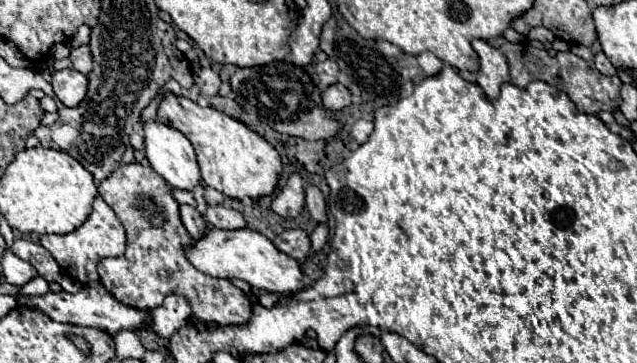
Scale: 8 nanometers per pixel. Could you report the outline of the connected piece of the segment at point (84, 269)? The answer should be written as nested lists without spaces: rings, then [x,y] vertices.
[[[97,196],[93,202],[93,212],[81,228],[77,228],[69,234],[63,234],[63,236],[61,234],[43,234],[41,246],[51,252],[51,256],[55,258],[55,262],[67,276],[73,276],[81,284],[89,284],[89,282],[99,280],[99,274],[97,274],[99,260],[115,258],[125,252],[125,230],[123,230],[119,218],[115,216],[115,212],[105,204],[105,200],[101,196]]]

